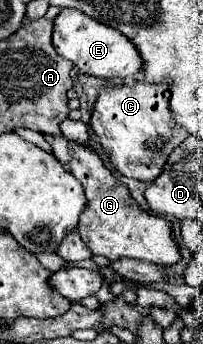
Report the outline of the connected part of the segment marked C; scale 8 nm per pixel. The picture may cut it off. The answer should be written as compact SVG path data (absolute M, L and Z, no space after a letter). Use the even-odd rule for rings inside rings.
M137 81L131 85L105 85L93 105L89 119L103 151L109 155L111 165L125 177L139 181L155 181L161 173L169 153L181 145L187 131L171 119L169 85Z

